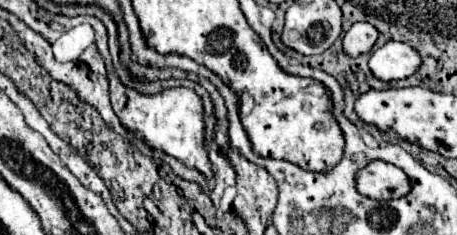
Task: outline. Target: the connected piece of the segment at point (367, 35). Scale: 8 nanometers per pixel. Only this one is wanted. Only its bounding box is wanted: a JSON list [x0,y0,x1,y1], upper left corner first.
[344,22,378,58]

